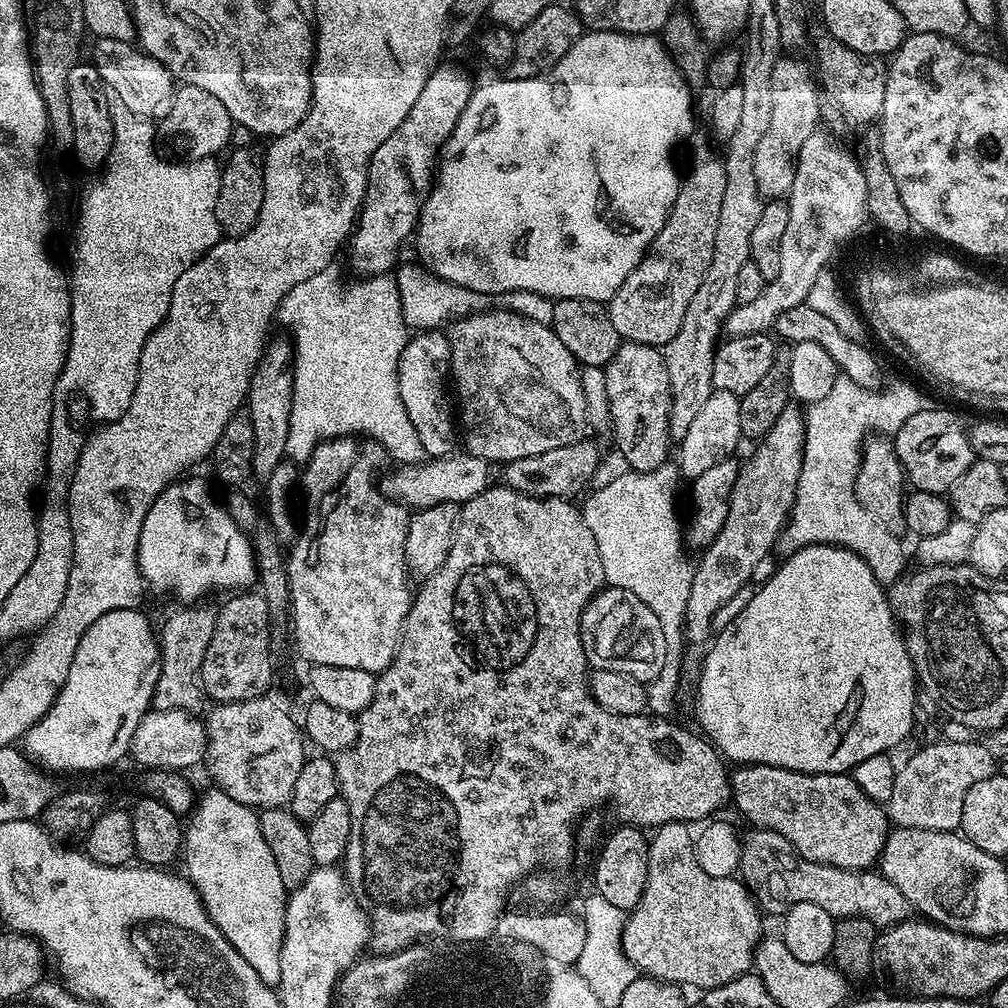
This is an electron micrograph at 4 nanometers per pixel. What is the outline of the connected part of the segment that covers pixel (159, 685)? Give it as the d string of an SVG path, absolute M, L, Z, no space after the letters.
M176 606L173 612L164 616L164 621L158 624L158 643L160 646L160 673L154 686L152 708L155 710L182 710L183 712L199 713L199 708L206 704L204 687L200 685L202 658L206 658L206 646L210 646L210 638L214 638L217 609L196 608L200 606Z

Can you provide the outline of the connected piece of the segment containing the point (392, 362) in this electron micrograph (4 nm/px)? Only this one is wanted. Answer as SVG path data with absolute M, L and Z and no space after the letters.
M330 266L322 270L322 274L298 282L298 286L282 298L278 320L288 324L294 341L290 431L284 455L292 462L307 462L323 440L354 436L375 440L393 461L400 464L421 463L425 459L424 447L418 442L418 430L414 430L414 422L410 422L398 390L398 362L410 339L410 329L402 318L398 286L388 274L365 276L357 281L357 284L343 288L339 270Z

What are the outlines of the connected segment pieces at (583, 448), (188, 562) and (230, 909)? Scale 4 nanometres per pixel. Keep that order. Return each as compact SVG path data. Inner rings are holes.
M581 438L573 444L558 446L554 450L546 450L546 454L534 454L530 458L518 458L507 461L503 465L504 480L507 487L527 496L545 496L546 498L576 498L589 487L592 475L600 464L600 448L592 440Z
M181 478L176 483L169 486L166 490L162 490L162 494L158 494L158 498L150 506L150 510L146 514L146 518L140 524L140 537L138 538L138 550L136 551L136 561L140 564L140 575L144 577L145 585L149 589L152 588L156 592L173 592L180 602L196 602L199 596L204 596L207 592L220 592L223 588L232 588L228 590L244 590L249 587L257 579L256 555L253 552L253 541L250 539L249 533L242 531L234 522L234 518L230 518L227 507L223 503L220 504L214 497L208 493L208 484L204 480L188 480L189 478Z
M215 786L209 789L201 800L199 797L195 801L186 820L182 849L182 861L188 867L186 878L196 888L196 893L200 895L200 901L204 903L206 914L214 922L214 926L218 926L230 946L234 946L234 950L238 950L238 954L242 954L242 958L246 958L246 962L254 966L254 974L258 974L262 982L279 985L284 915L289 893L282 886L278 866L274 863L274 854L270 854L266 838L262 838L259 815L242 802L234 802L234 798L227 796L222 789Z

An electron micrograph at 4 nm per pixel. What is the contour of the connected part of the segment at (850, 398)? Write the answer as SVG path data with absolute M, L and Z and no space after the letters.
M837 380L833 386L836 392L829 390L818 401L807 405L804 457L796 500L788 523L776 540L775 551L787 558L811 544L836 544L861 556L866 566L870 566L873 578L881 585L889 586L905 575L904 548L900 545L901 537L886 530L886 526L882 526L882 522L878 522L858 502L856 475L860 469L861 451L856 444L863 448L870 434L888 434L888 416L884 416L884 412L904 416L904 408L900 408L900 404L904 404L904 392L892 392L888 400L880 400L880 390L867 388L865 392L852 392L852 388L844 388L844 392L840 392Z

